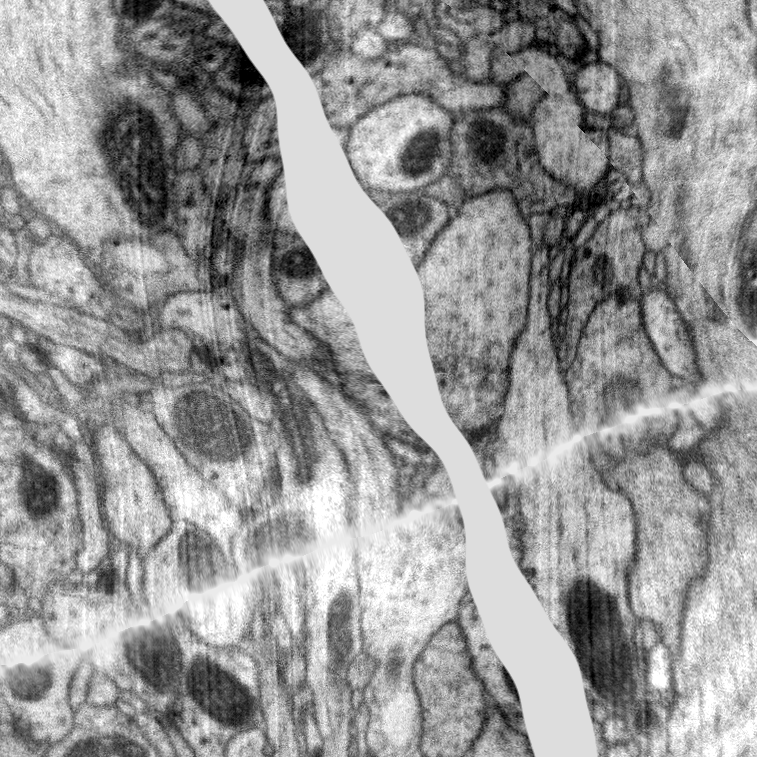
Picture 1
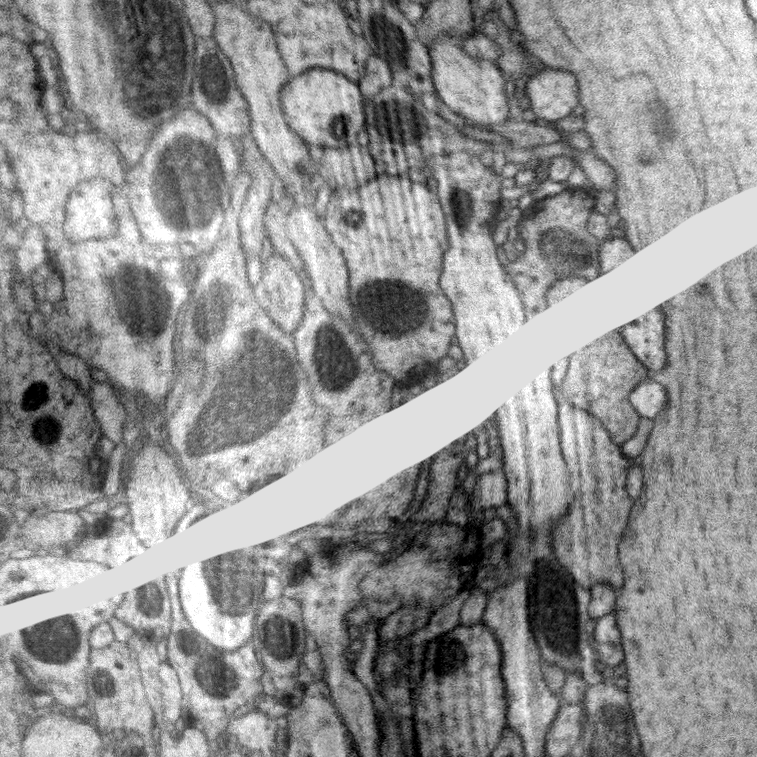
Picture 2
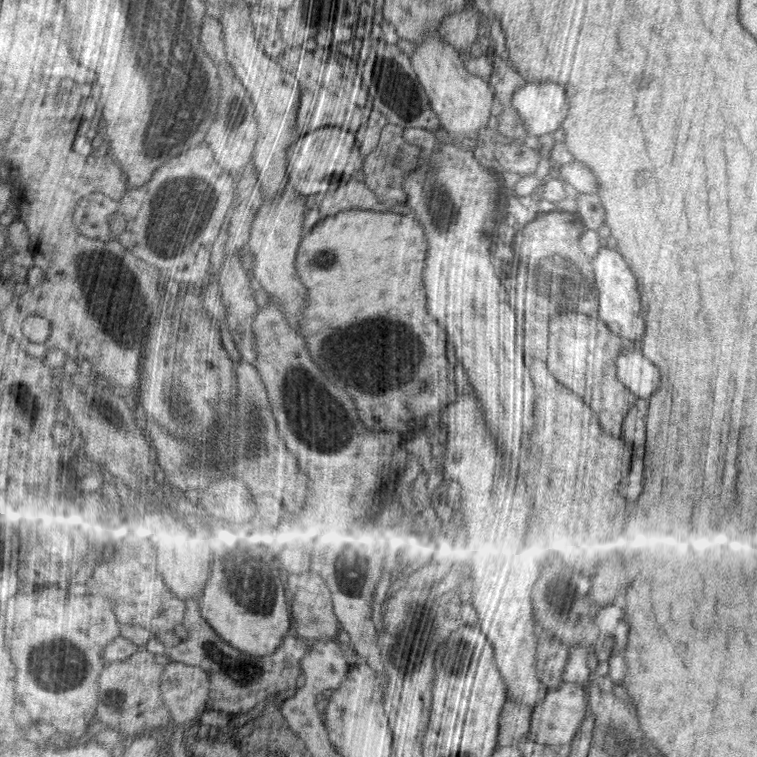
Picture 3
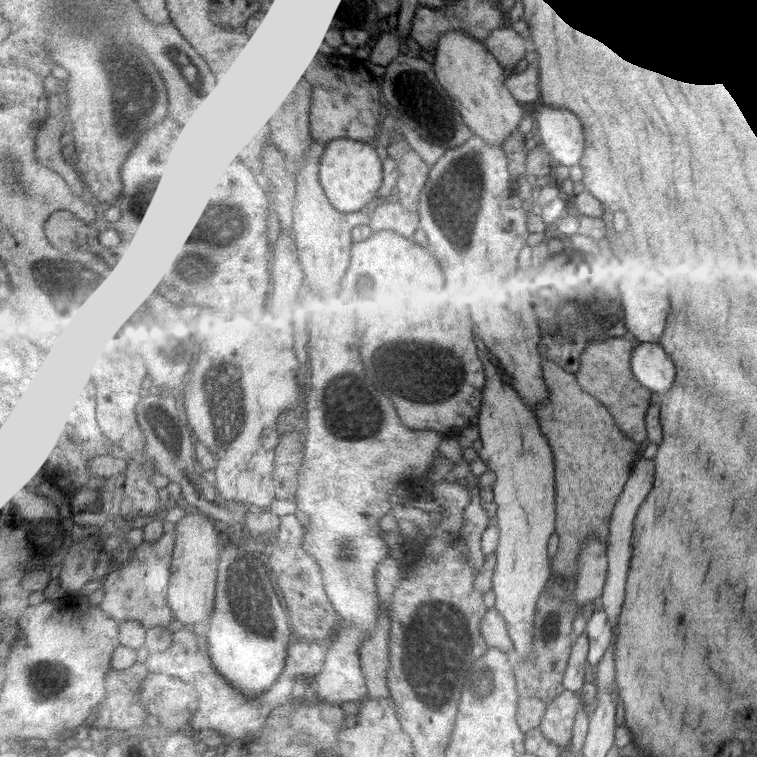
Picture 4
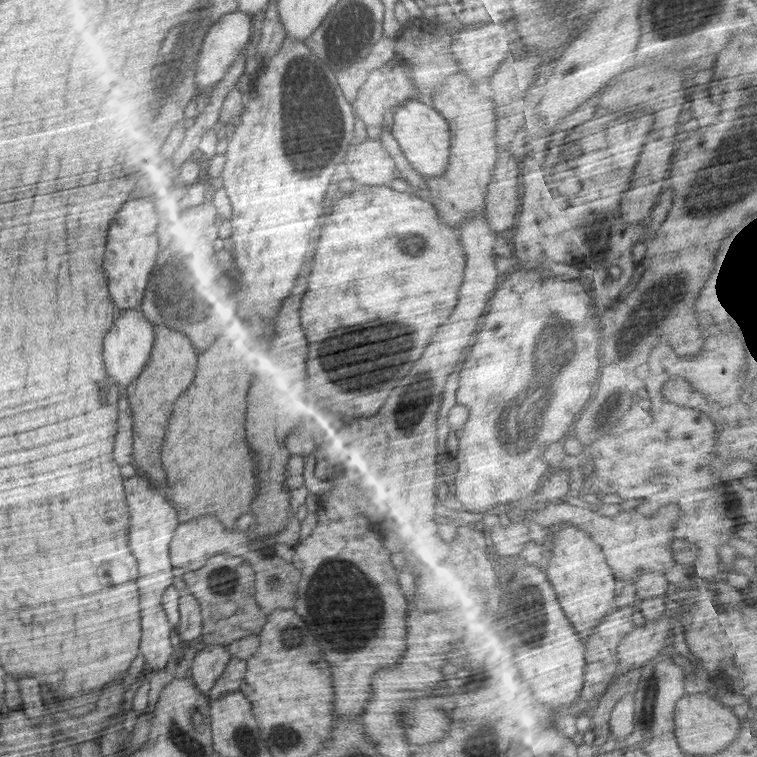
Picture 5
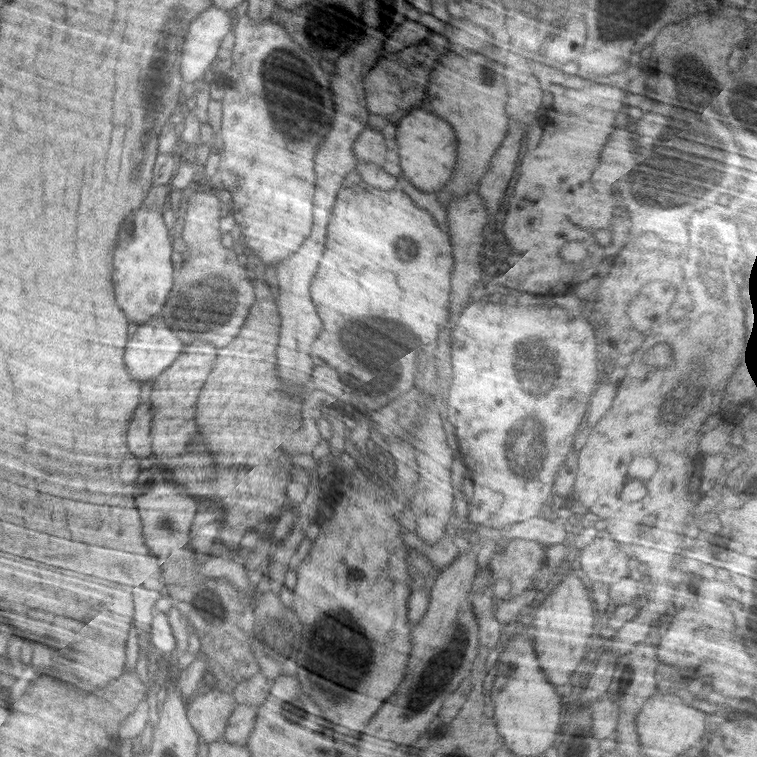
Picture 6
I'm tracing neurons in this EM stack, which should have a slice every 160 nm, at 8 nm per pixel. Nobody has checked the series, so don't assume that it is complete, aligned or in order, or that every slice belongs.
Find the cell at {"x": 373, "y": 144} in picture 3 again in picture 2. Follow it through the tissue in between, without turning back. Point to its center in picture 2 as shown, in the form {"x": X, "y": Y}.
{"x": 380, "y": 71}

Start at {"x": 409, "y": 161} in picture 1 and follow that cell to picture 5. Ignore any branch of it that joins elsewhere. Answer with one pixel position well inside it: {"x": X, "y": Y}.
{"x": 419, "y": 131}

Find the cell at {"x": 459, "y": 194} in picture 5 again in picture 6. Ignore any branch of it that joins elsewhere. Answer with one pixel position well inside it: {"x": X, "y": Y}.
{"x": 467, "y": 93}

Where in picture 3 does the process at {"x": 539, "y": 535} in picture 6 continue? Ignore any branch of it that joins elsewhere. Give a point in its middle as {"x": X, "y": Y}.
{"x": 132, "y": 579}

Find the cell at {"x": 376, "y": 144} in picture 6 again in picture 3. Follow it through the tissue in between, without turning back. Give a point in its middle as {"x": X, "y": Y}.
{"x": 354, "y": 195}

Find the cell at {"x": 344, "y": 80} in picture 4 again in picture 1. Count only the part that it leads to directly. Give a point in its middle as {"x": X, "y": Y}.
{"x": 330, "y": 98}

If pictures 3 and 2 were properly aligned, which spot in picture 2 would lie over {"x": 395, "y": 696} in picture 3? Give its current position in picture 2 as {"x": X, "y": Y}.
{"x": 367, "y": 712}

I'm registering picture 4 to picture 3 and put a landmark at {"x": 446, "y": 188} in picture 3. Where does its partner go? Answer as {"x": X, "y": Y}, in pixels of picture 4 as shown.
{"x": 471, "y": 221}

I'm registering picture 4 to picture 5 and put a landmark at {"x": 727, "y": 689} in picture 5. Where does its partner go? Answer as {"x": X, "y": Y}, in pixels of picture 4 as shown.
{"x": 48, "y": 741}

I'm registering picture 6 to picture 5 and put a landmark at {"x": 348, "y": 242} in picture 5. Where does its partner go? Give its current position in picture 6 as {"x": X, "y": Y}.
{"x": 346, "y": 234}

